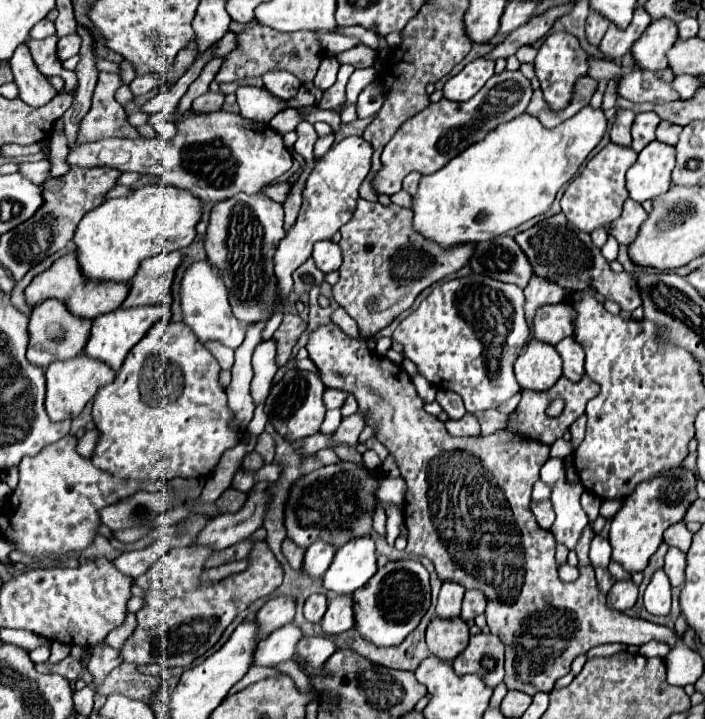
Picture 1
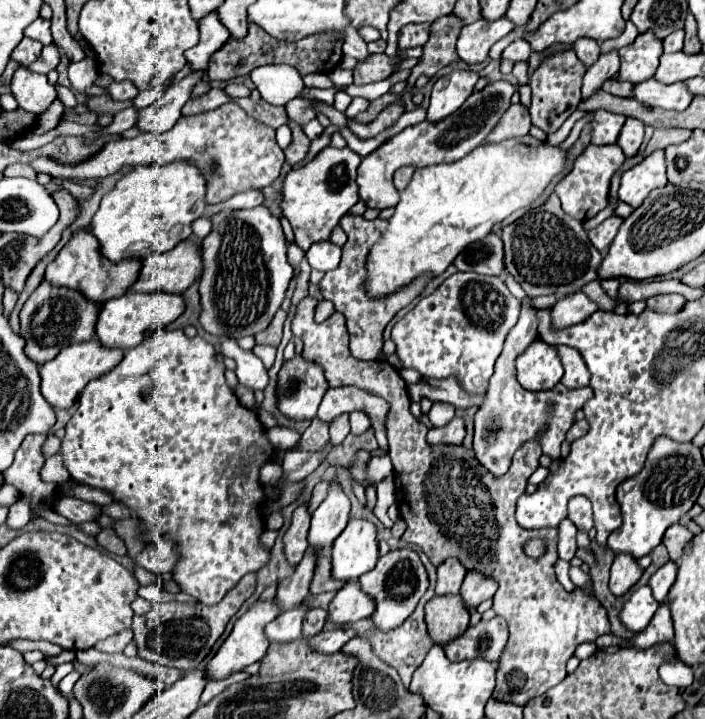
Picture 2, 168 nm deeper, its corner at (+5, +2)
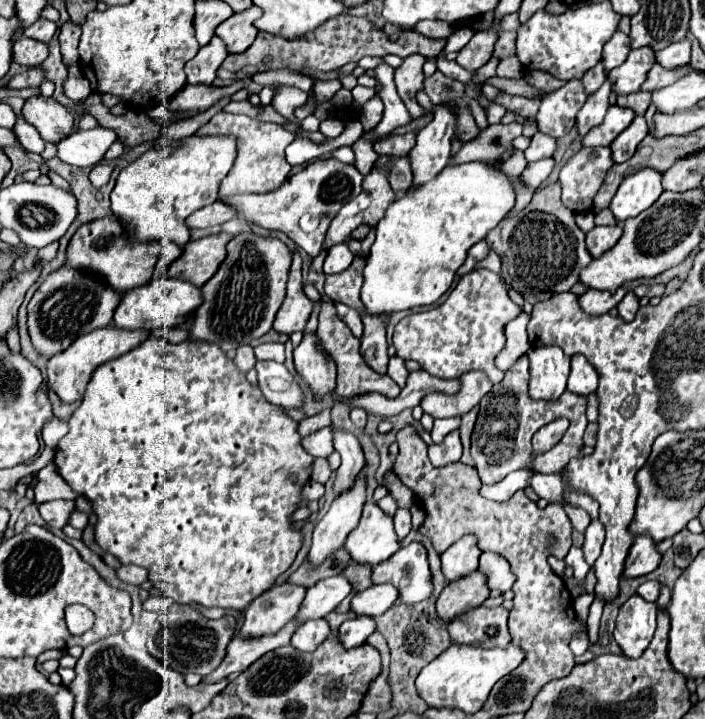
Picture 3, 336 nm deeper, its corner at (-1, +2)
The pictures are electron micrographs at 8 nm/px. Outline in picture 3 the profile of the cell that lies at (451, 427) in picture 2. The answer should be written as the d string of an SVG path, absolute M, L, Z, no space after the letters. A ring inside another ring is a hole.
M460 430L450 432L440 444L428 446L428 456L434 466L444 466L450 462L460 460L462 456L462 442L460 442Z

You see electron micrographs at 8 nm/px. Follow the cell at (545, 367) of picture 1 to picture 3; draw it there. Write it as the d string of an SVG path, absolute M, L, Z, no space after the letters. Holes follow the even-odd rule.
M558 346L530 348L530 384L528 392L534 400L556 400L566 390L570 374L570 358Z

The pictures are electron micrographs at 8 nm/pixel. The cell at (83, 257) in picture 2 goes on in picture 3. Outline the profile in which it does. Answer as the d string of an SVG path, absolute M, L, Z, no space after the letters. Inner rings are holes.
M106 216L102 220L82 224L76 230L66 250L66 266L74 270L92 270L102 278L106 278L112 290L124 294L130 288L148 284L160 254L168 250L172 250L172 260L176 260L182 252L182 248L174 244L126 244L126 236L122 236L122 228L114 224L114 216Z

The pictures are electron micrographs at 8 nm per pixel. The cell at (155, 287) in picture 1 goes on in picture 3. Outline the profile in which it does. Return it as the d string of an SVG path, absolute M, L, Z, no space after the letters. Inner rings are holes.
M220 232L200 240L190 240L182 248L182 256L170 264L166 276L182 278L196 288L202 288L226 258L226 244L230 238L230 234Z

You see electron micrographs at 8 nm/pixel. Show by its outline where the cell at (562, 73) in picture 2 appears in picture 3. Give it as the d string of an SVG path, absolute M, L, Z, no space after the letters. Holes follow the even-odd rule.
M572 78L562 88L544 94L536 114L538 130L552 138L566 136L576 124L576 114L586 102L586 96L584 84L578 78Z

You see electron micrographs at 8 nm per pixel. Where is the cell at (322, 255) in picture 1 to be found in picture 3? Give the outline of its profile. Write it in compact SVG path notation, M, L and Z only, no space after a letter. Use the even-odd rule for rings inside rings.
M336 244L328 250L326 262L324 262L324 274L338 274L346 270L352 264L354 254L348 250L346 244Z

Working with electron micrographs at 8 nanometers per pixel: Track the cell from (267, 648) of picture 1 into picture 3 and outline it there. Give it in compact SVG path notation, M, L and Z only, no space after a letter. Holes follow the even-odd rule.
M332 576L332 578L318 580L314 586L306 590L306 598L294 620L298 624L304 624L314 618L324 618L350 594L350 590L352 590L350 582L344 576Z

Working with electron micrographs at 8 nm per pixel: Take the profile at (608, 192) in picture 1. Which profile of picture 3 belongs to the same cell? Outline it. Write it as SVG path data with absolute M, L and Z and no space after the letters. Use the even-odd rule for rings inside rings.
M582 148L574 154L564 168L560 170L560 184L562 184L562 204L572 212L592 212L594 196L600 190L606 172L614 166L610 148Z

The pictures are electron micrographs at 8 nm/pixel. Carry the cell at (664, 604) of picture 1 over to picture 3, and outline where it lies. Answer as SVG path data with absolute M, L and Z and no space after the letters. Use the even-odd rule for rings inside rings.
M638 594L620 606L614 638L626 656L638 658L646 650L656 630L656 614L656 602L648 602Z

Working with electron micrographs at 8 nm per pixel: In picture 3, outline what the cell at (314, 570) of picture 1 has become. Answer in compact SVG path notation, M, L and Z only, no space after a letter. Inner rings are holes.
M334 430L334 448L342 456L342 464L336 470L336 478L332 484L334 498L342 496L346 490L350 490L350 484L356 482L360 470L364 468L364 454L354 434L348 432L336 432Z

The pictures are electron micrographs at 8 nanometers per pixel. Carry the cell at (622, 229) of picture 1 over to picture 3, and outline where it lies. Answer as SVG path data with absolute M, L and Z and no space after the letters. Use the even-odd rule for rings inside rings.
M594 226L586 234L586 244L588 244L590 254L594 258L600 258L606 250L610 250L618 242L620 236L622 236L620 226Z

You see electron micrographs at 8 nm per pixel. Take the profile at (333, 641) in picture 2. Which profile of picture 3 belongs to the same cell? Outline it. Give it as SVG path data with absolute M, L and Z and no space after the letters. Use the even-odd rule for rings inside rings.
M358 616L354 620L346 620L338 630L338 640L344 648L356 648L366 642L366 638L376 630L372 618Z

